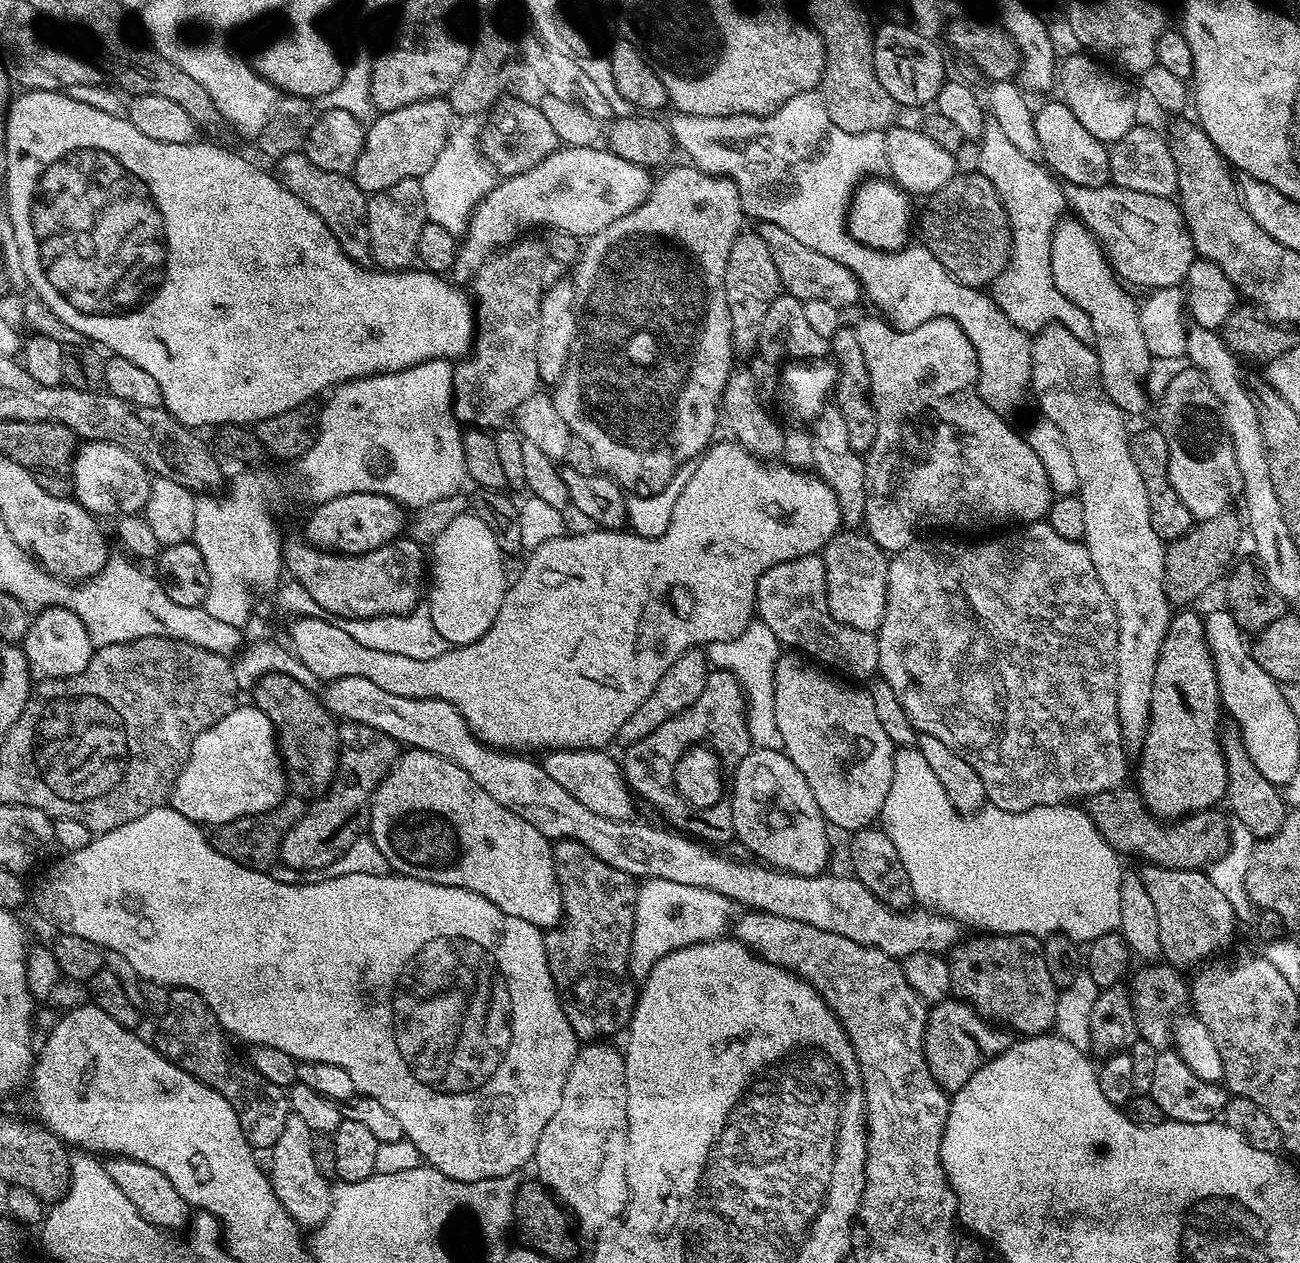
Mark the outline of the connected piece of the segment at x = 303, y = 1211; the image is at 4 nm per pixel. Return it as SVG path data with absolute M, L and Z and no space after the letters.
M290 1114L285 1120L285 1125L281 1127L278 1140L270 1149L270 1179L274 1194L288 1215L301 1226L319 1226L326 1218L329 1202L332 1200L329 1181L324 1181L324 1176L316 1165L316 1156L312 1153L312 1140L314 1134L310 1126L306 1126L302 1118Z

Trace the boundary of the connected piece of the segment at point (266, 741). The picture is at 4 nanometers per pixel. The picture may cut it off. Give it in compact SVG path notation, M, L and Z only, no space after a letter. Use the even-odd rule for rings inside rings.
M238 706L230 714L226 714L214 726L210 726L198 738L194 738L188 761L180 767L175 782L172 783L170 807L178 810L186 818L201 826L229 824L243 816L262 814L274 806L278 806L286 796L286 781L280 753L276 729L272 720L255 706Z

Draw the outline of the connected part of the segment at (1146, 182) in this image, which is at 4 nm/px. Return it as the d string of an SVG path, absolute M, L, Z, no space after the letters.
M1163 123L1160 130L1152 126L1136 124L1122 139L1109 147L1109 179L1115 186L1146 194L1158 195L1164 199L1179 191L1179 174L1174 162L1172 148L1167 138L1172 135L1172 127Z

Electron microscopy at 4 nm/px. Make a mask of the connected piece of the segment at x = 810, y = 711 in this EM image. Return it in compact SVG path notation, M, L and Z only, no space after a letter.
M781 655L776 666L774 710L784 743L783 751L806 778L829 825L836 827L837 824L847 830L869 827L879 817L892 785L896 758L890 735L883 729L874 700L863 687L839 684L834 677L823 672L823 667L809 662L803 655L794 655Z

